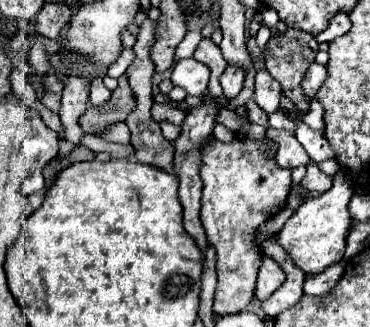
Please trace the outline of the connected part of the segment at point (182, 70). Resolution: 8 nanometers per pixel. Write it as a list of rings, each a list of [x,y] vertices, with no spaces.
[[[195,58],[179,60],[173,68],[171,76],[173,86],[185,88],[189,96],[205,96],[207,94],[207,82],[209,82],[209,68],[205,64],[197,62]]]

